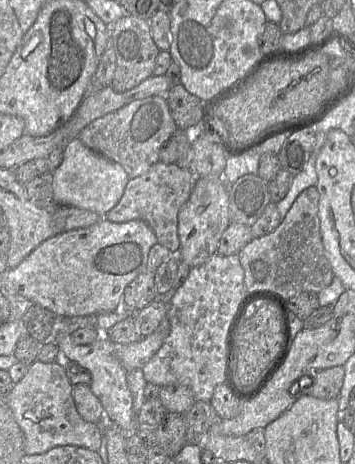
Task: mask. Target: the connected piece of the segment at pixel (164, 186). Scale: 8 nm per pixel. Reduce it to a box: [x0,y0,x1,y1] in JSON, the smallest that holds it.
[105,161,195,254]

